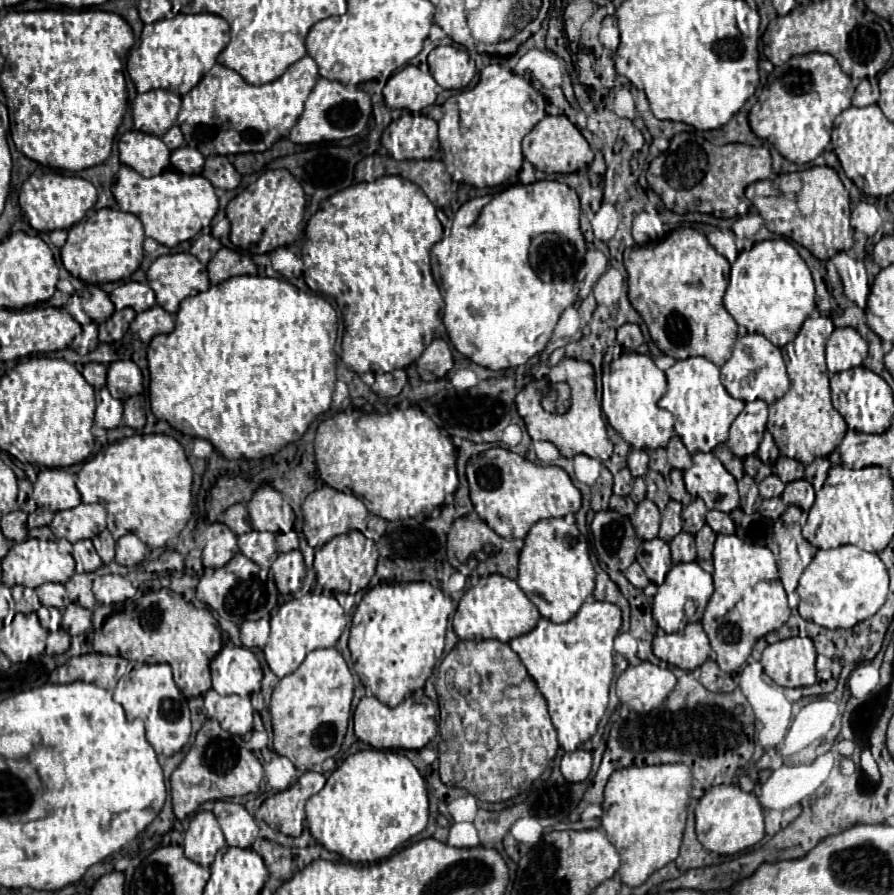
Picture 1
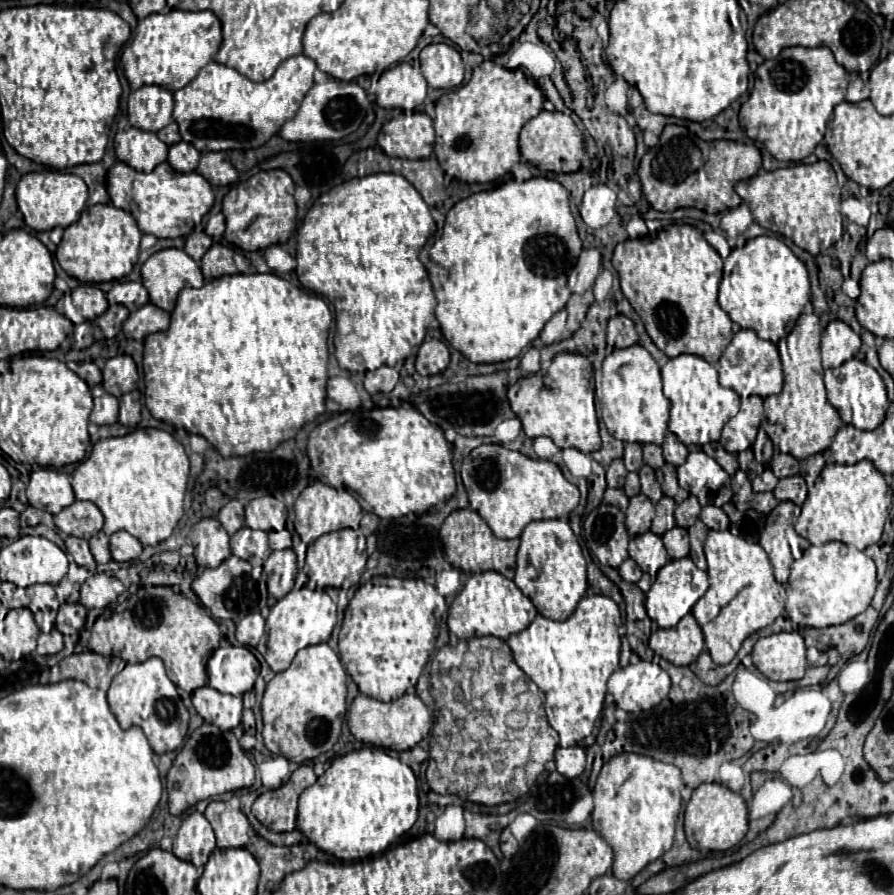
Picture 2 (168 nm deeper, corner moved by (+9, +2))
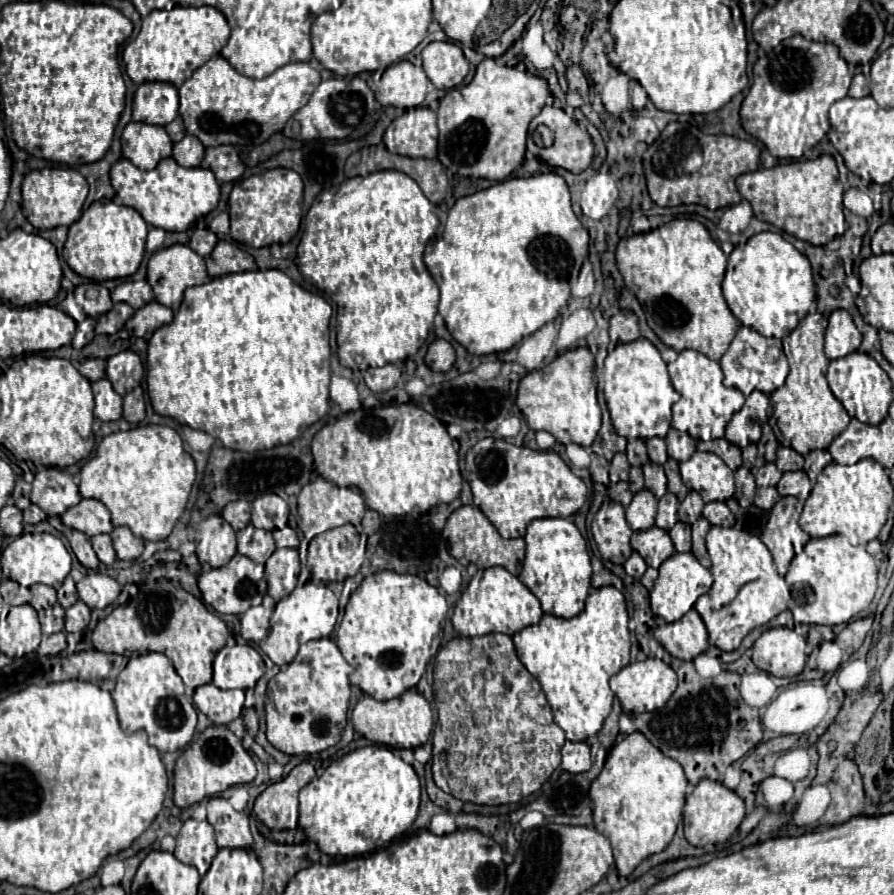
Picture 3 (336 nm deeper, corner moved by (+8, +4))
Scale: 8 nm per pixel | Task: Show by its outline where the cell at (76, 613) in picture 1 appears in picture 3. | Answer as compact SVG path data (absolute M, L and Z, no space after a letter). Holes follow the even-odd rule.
M76 601L72 607L66 609L66 631L72 633L72 631L82 631L86 629L88 621L90 621L90 609L86 607L86 603L82 601Z

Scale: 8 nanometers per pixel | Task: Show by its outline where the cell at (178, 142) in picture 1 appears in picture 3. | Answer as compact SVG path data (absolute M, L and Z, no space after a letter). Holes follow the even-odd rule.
M176 117L172 123L168 123L168 125L166 125L166 133L170 135L170 139L172 139L174 143L176 143L176 141L182 141L182 137L186 135L182 119L180 119L180 117Z

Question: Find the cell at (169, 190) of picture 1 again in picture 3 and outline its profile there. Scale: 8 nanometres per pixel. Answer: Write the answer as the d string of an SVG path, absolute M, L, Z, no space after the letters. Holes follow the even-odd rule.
M172 157L162 159L152 171L142 171L128 159L120 159L112 165L110 179L122 205L136 209L150 227L160 227L170 233L188 231L198 219L216 209L220 199L220 187L212 171L202 167L180 167Z

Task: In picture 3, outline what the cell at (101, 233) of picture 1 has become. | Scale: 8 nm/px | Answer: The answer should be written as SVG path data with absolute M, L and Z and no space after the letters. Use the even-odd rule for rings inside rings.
M102 199L92 203L70 227L62 255L70 269L92 281L130 277L142 263L146 233L148 225L136 209L124 207L118 201Z

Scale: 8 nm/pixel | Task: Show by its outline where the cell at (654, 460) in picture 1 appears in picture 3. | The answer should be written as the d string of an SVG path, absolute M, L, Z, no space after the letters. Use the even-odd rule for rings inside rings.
M652 437L652 439L646 441L646 447L648 447L650 461L660 463L660 465L666 463L668 455L666 455L666 443L664 443L664 439L660 439L660 437Z

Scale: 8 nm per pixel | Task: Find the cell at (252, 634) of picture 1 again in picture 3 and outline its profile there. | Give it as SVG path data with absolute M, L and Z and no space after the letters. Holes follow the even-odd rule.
M250 607L246 613L240 615L240 623L242 623L242 637L246 641L252 643L260 643L270 629L270 615L272 611L266 607Z

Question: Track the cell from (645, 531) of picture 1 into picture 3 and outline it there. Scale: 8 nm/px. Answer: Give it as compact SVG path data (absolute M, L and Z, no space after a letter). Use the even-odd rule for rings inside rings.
M644 489L636 493L626 509L626 521L632 527L632 531L644 531L654 527L656 507L658 507L658 499L650 491Z

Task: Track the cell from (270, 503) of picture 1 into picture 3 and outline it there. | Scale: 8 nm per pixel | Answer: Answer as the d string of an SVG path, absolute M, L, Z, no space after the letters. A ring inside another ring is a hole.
M266 493L252 503L252 525L256 529L282 529L288 523L286 501L274 493Z

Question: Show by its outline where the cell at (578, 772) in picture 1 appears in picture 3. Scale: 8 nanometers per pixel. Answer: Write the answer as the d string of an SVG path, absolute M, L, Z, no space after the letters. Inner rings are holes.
M566 741L562 747L562 769L568 773L584 773L592 765L588 743L570 743Z

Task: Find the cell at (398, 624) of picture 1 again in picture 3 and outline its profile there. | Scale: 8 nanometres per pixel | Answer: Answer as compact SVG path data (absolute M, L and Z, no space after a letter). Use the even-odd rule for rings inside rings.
M380 571L366 577L358 585L358 589L350 595L344 619L338 629L338 641L336 641L344 659L354 667L350 681L374 699L394 699L404 691L412 689L420 681L428 661L438 651L438 649L432 649L432 645L442 635L440 627L446 621L448 612L449 606L444 595L417 575Z

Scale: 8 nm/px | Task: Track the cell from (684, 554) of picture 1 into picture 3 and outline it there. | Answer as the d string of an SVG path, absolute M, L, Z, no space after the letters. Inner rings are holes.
M678 521L678 523L668 531L668 535L670 535L670 539L672 539L672 543L674 543L674 549L676 549L678 553L690 551L690 547L692 547L692 543L690 543L690 525Z

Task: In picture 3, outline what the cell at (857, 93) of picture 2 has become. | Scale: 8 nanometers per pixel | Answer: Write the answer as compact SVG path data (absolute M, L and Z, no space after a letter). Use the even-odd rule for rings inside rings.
M854 75L848 95L850 97L866 97L866 95L870 95L870 87L868 87L868 81L866 81L864 75Z

